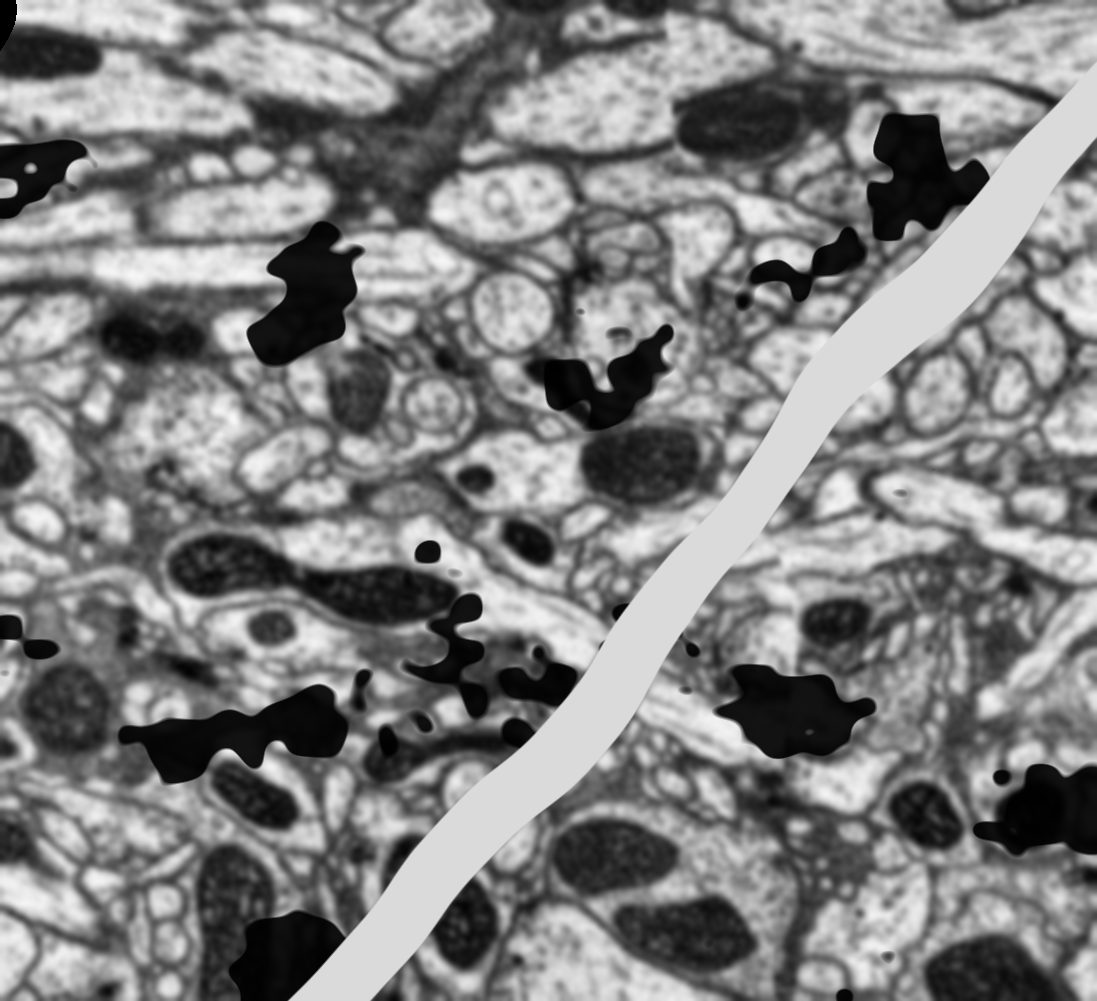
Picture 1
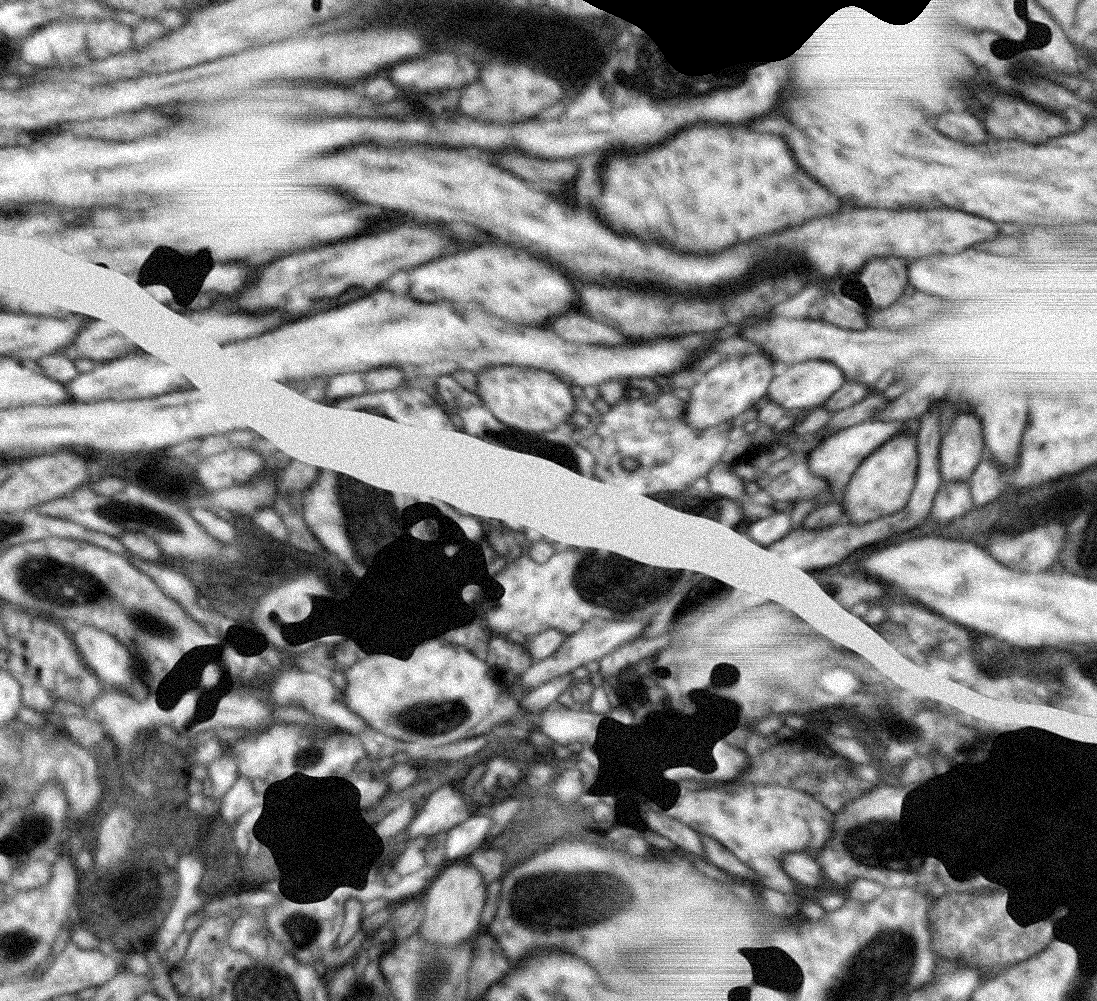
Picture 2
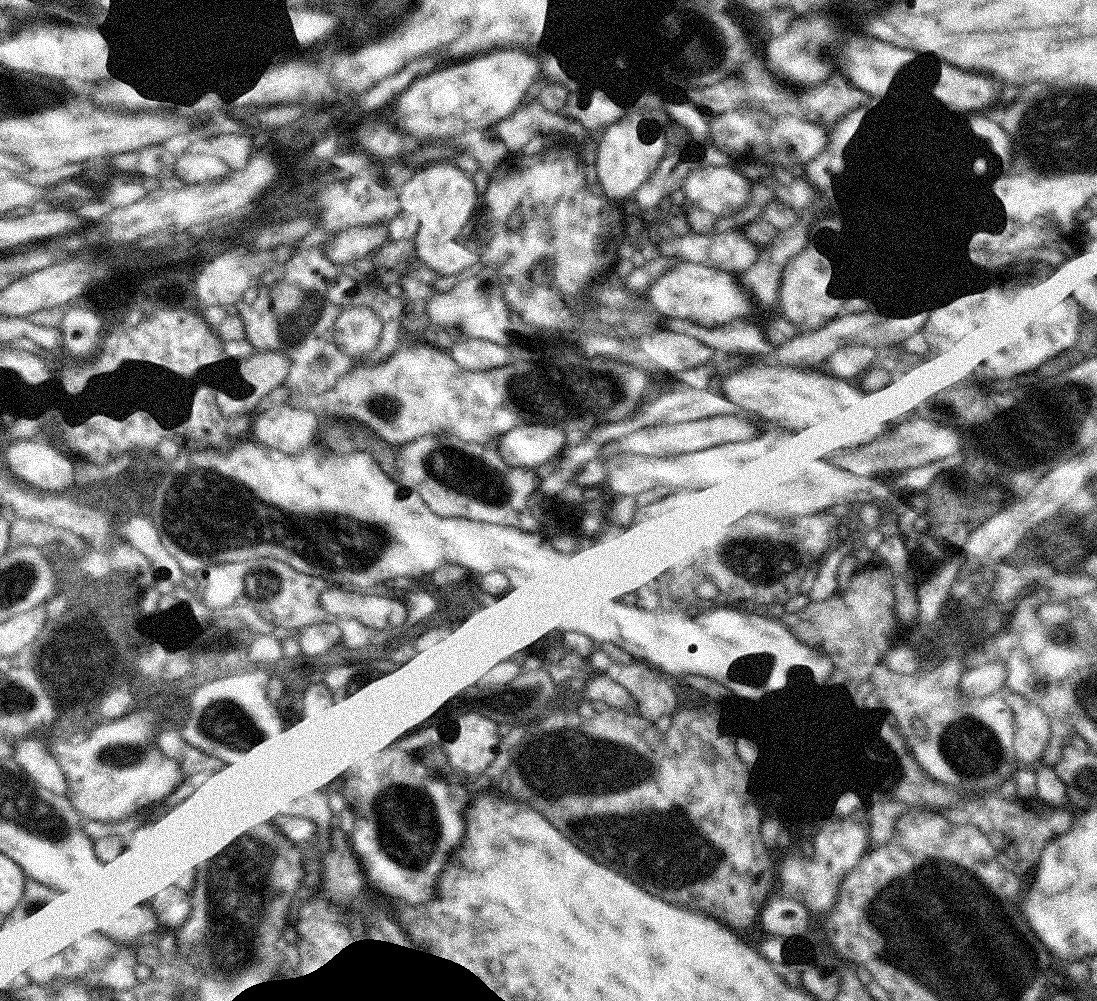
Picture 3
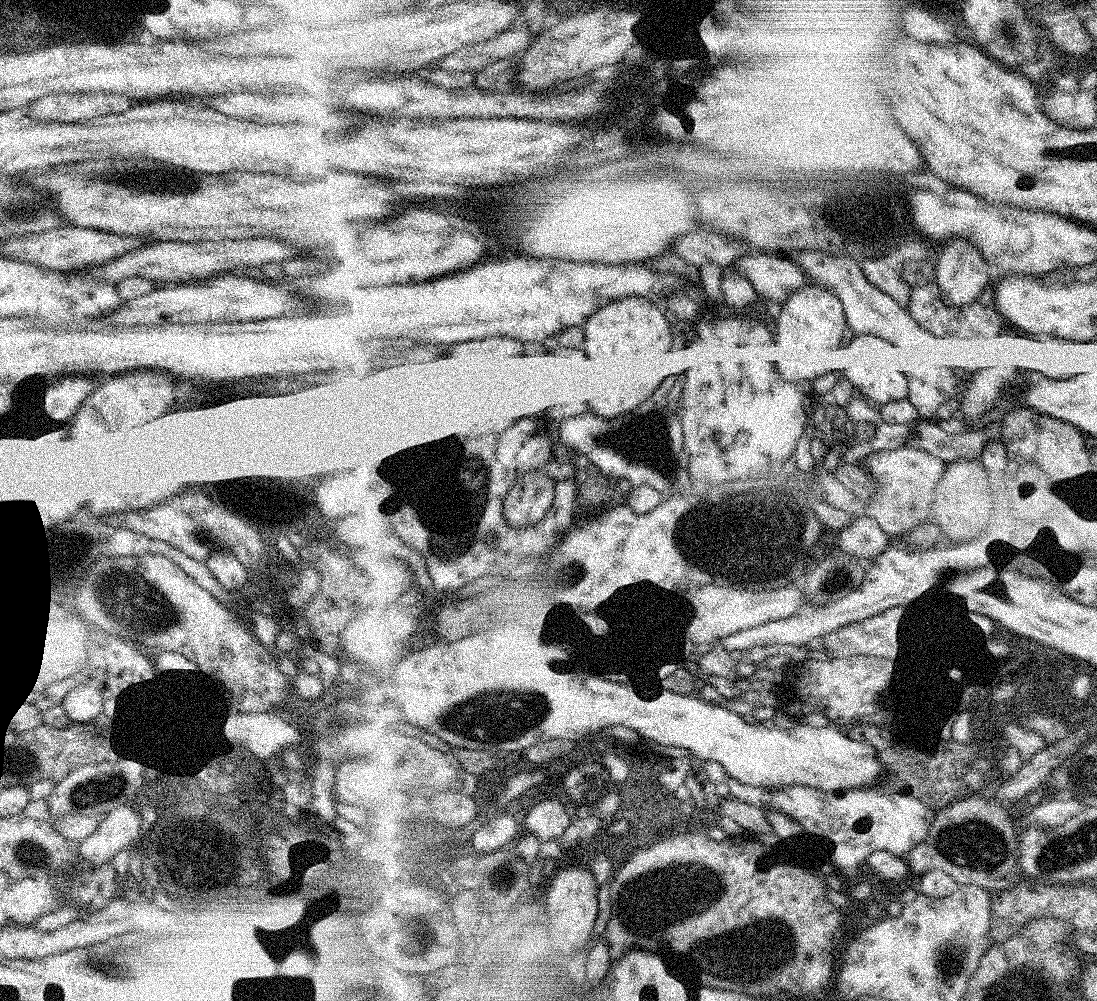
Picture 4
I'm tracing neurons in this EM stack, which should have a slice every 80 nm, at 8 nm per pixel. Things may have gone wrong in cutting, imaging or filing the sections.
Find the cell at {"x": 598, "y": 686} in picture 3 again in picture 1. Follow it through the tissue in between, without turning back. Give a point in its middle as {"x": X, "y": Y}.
{"x": 671, "y": 780}

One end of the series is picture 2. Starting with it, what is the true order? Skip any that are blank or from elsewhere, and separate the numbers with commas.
2, 4, 1, 3

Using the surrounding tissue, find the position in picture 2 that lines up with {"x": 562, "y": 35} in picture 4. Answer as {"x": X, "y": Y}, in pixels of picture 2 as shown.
{"x": 486, "y": 81}

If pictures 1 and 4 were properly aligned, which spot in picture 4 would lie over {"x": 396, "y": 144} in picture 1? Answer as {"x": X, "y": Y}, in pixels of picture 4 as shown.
{"x": 515, "y": 189}

